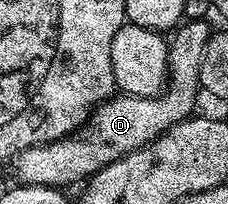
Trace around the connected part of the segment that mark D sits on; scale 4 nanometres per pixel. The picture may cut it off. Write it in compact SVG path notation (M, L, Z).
M208 20L185 21L177 26L169 41L169 75L165 88L156 97L126 97L114 95L101 102L89 115L89 120L68 137L36 145L17 154L17 181L22 185L52 185L66 187L72 181L80 182L98 173L103 167L115 163L123 155L162 137L172 125L194 116L199 94L199 63L203 47L211 32Z

